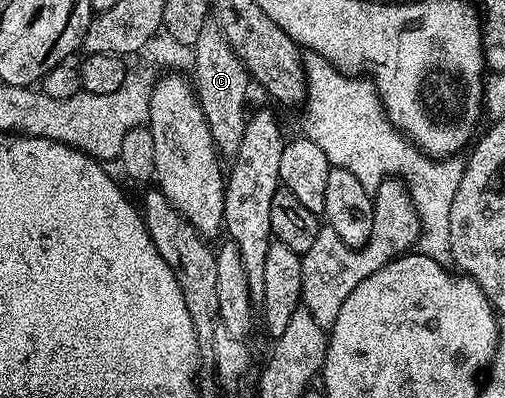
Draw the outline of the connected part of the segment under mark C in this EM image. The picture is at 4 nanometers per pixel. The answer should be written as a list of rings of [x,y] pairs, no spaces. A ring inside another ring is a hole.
[[[212,20],[202,28],[202,36],[198,36],[190,54],[192,54],[190,78],[194,83],[196,97],[200,99],[202,112],[206,116],[212,143],[225,159],[232,160],[242,148],[242,136],[248,123],[246,113],[244,114],[244,105],[248,102],[248,86],[250,87],[248,69],[244,67],[234,48],[230,48],[219,26]]]

